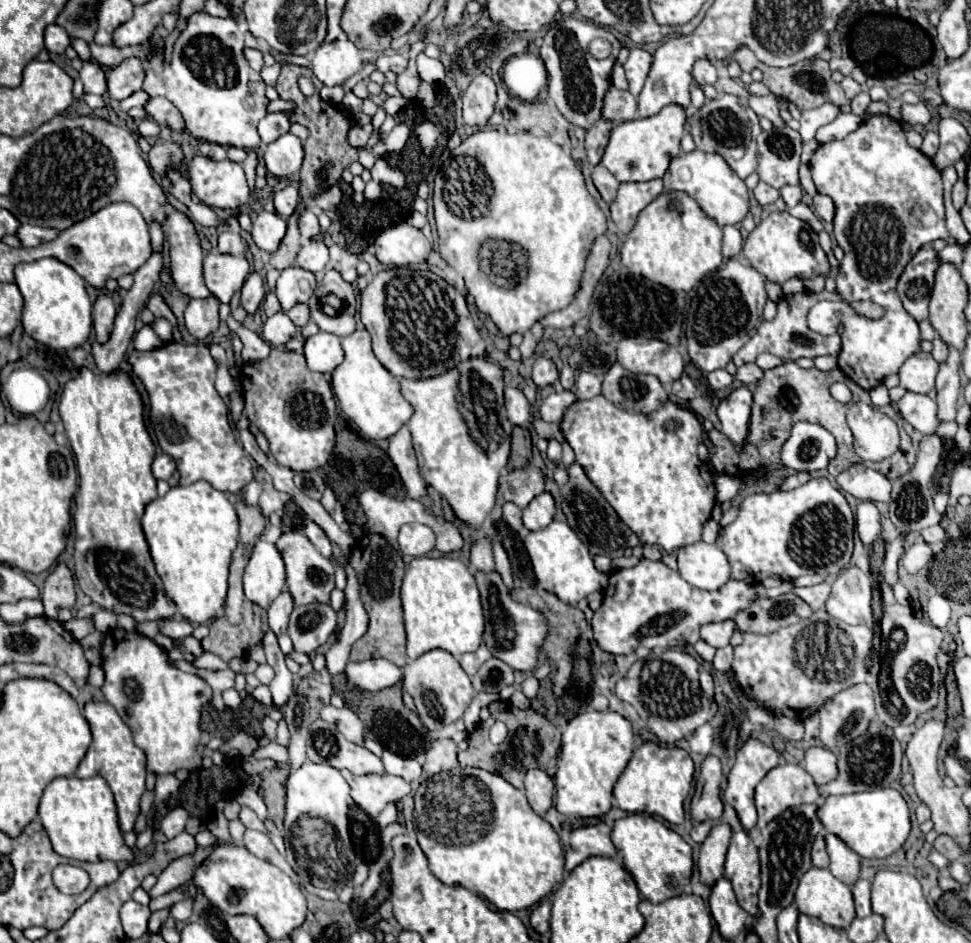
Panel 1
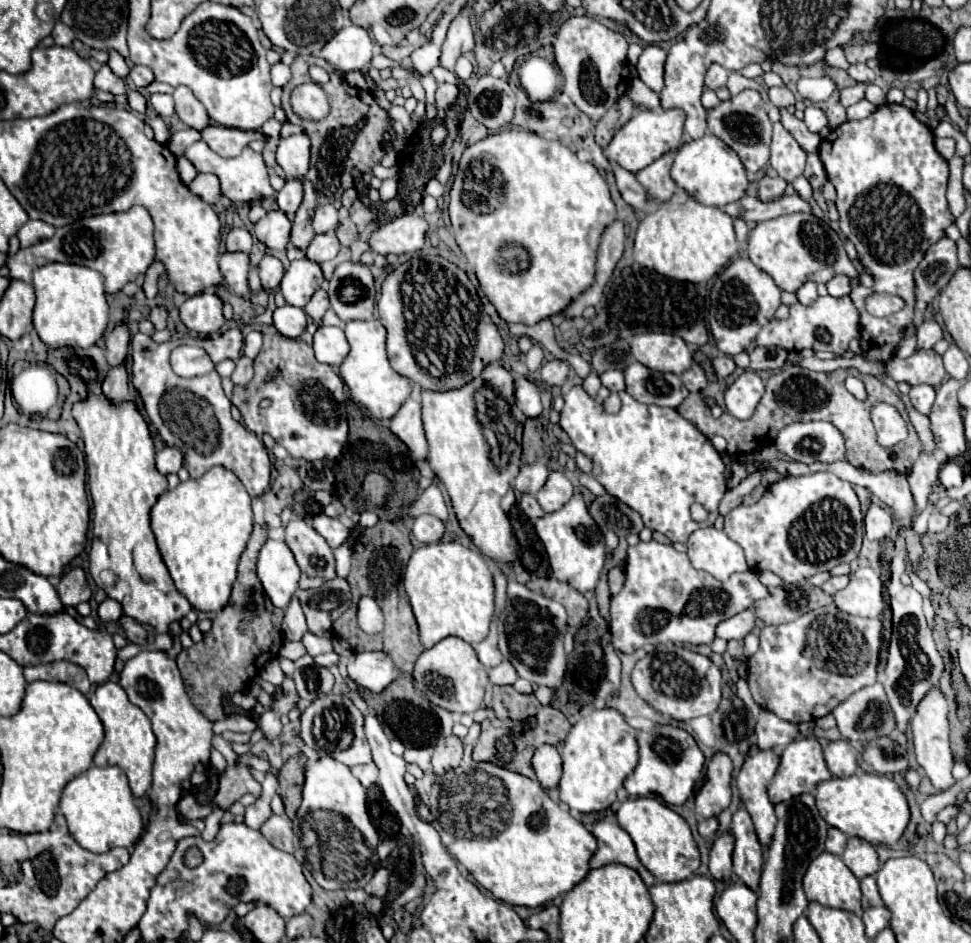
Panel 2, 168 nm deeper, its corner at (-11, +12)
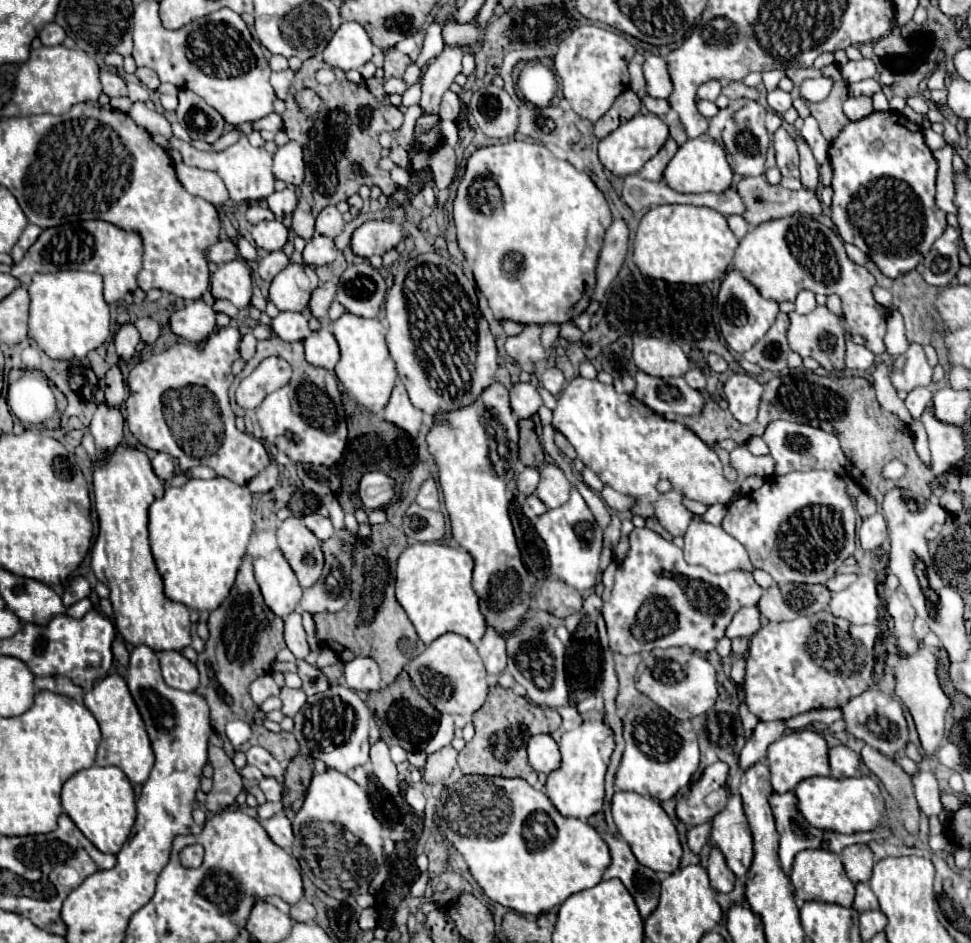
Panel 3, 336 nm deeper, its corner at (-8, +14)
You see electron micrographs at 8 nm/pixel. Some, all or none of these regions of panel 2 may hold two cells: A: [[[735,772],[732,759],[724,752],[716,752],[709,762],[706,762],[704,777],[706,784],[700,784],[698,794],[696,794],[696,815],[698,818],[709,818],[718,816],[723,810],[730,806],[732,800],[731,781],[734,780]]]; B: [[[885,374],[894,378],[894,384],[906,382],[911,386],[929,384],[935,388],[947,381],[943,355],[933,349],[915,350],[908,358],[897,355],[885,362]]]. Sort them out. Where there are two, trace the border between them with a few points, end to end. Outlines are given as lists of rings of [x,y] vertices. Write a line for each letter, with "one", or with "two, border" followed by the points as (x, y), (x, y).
A: one
B: one

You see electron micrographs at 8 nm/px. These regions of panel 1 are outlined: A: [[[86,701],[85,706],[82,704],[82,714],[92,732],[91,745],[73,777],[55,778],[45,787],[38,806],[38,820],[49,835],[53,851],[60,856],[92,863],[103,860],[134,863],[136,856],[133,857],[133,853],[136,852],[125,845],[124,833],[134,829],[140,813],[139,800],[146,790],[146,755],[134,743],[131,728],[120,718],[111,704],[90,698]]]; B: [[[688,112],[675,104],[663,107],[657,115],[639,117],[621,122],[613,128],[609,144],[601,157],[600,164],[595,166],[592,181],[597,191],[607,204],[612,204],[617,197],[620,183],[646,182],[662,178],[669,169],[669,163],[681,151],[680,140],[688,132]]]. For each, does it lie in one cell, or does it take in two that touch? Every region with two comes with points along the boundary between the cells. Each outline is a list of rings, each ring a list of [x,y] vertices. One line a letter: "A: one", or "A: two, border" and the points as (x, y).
A: two, border (73, 775), (85, 778), (97, 774), (105, 780), (113, 794), (118, 826), (123, 833)
B: two, border (600, 162), (610, 172), (620, 182)

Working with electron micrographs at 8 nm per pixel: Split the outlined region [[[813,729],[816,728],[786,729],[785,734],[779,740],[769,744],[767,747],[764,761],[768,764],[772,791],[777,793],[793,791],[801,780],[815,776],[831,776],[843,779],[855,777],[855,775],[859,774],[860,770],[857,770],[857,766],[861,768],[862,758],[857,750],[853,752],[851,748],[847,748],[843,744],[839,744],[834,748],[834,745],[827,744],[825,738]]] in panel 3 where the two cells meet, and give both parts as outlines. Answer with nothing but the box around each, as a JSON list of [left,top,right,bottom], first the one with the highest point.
[[764,728,831,793],[828,744,862,779]]

